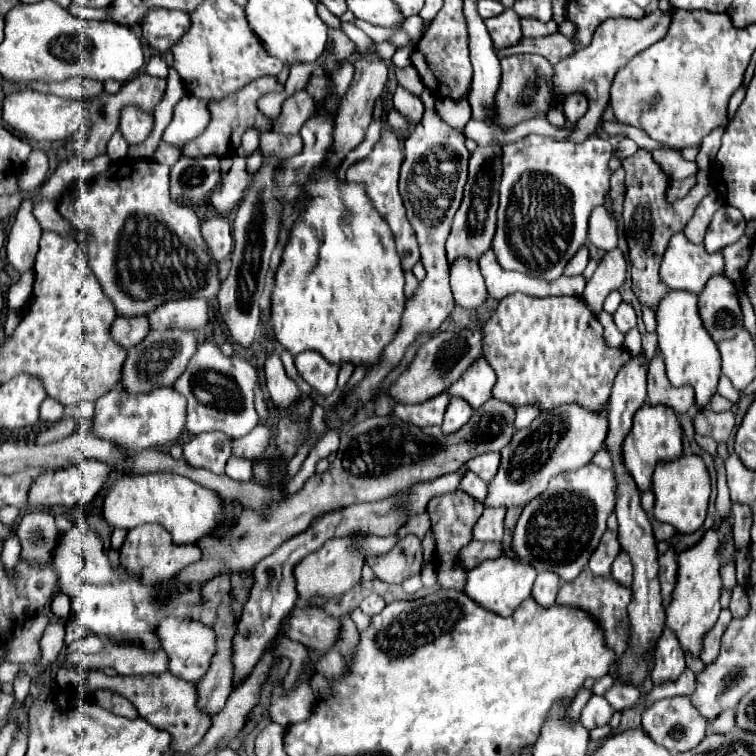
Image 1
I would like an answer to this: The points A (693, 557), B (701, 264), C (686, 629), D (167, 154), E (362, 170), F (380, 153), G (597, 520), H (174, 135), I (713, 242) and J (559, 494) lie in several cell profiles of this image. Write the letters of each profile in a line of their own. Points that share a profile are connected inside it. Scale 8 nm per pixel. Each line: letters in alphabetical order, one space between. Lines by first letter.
A C
B
D
E F
G J
H
I

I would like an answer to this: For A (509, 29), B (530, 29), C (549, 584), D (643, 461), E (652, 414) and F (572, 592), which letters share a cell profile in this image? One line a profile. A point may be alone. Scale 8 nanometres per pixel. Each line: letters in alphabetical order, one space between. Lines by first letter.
A
B
C
D E
F

